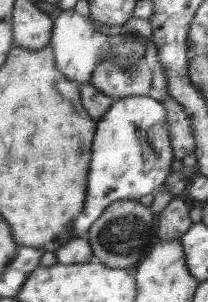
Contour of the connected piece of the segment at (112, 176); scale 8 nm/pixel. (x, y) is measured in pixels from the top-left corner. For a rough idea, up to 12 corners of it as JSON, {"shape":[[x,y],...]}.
{"shape":[[114,101],[94,133],[89,192],[74,238],[115,202],[166,183],[166,106]]}

